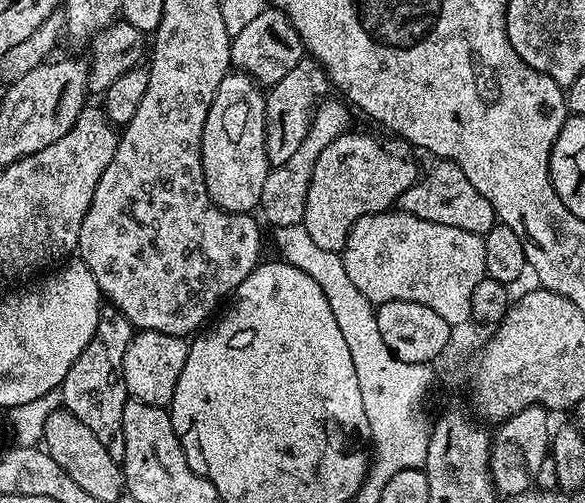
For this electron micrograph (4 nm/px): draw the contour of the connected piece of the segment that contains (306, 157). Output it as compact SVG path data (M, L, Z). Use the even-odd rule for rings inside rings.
M324 99L317 104L315 113L312 114L310 131L306 131L306 139L302 139L298 151L286 159L286 163L269 168L266 183L262 187L262 199L258 206L259 212L264 212L263 220L269 221L272 227L290 227L299 225L304 220L306 211L306 191L310 183L310 175L314 171L314 163L318 163L318 155L338 139L338 135L349 132L352 117L349 106L343 100L328 101Z

